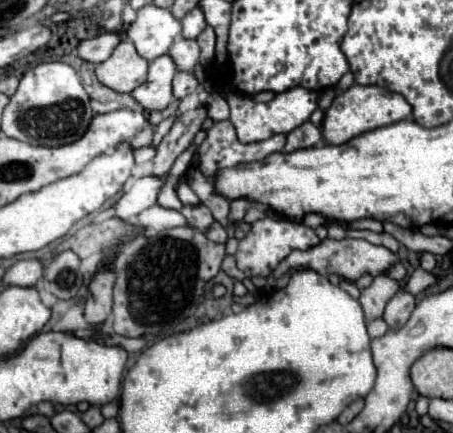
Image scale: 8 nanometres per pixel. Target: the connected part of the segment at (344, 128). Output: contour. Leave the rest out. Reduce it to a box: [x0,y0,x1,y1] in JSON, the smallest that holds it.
[321,85,411,145]

